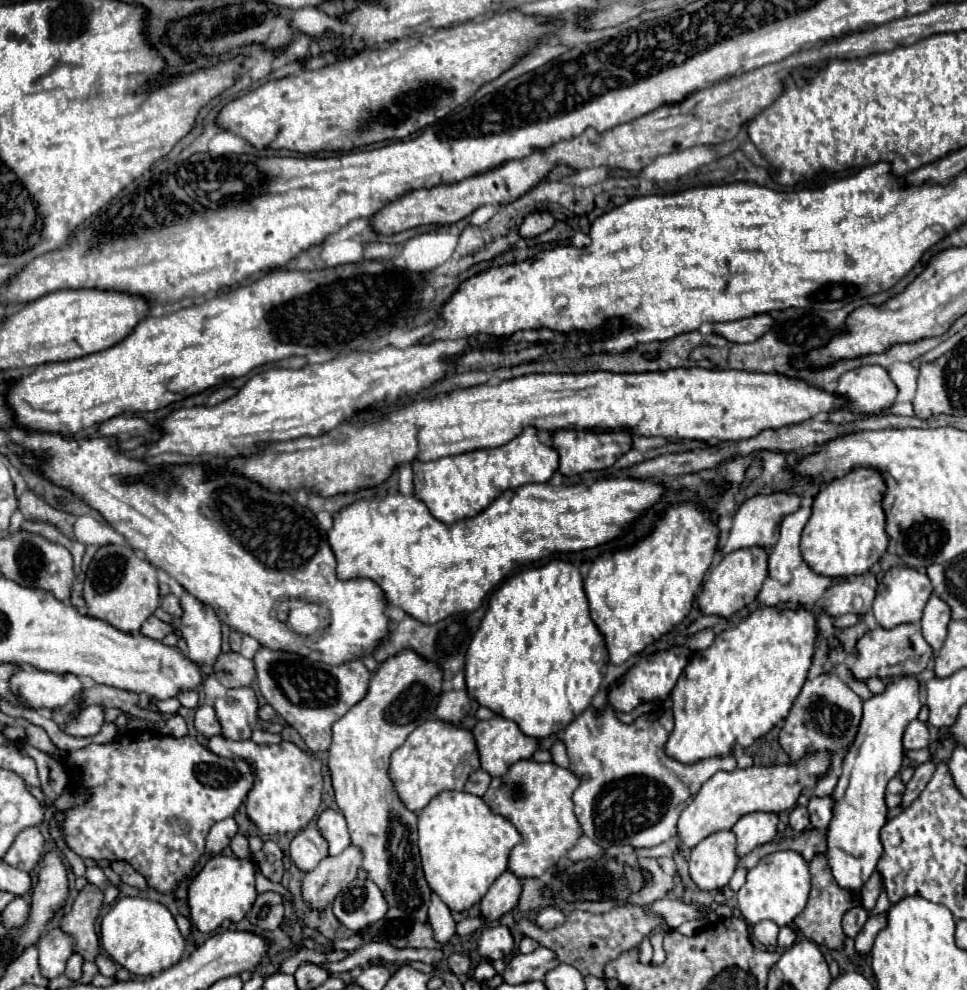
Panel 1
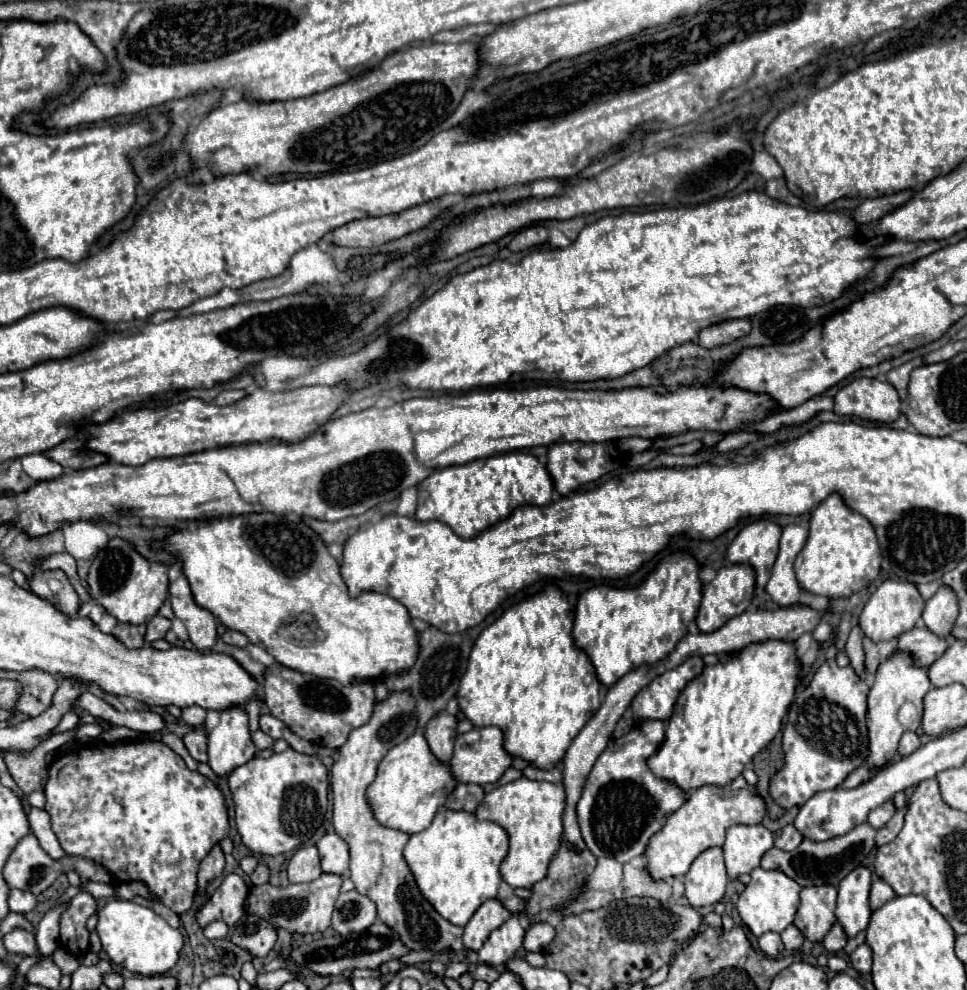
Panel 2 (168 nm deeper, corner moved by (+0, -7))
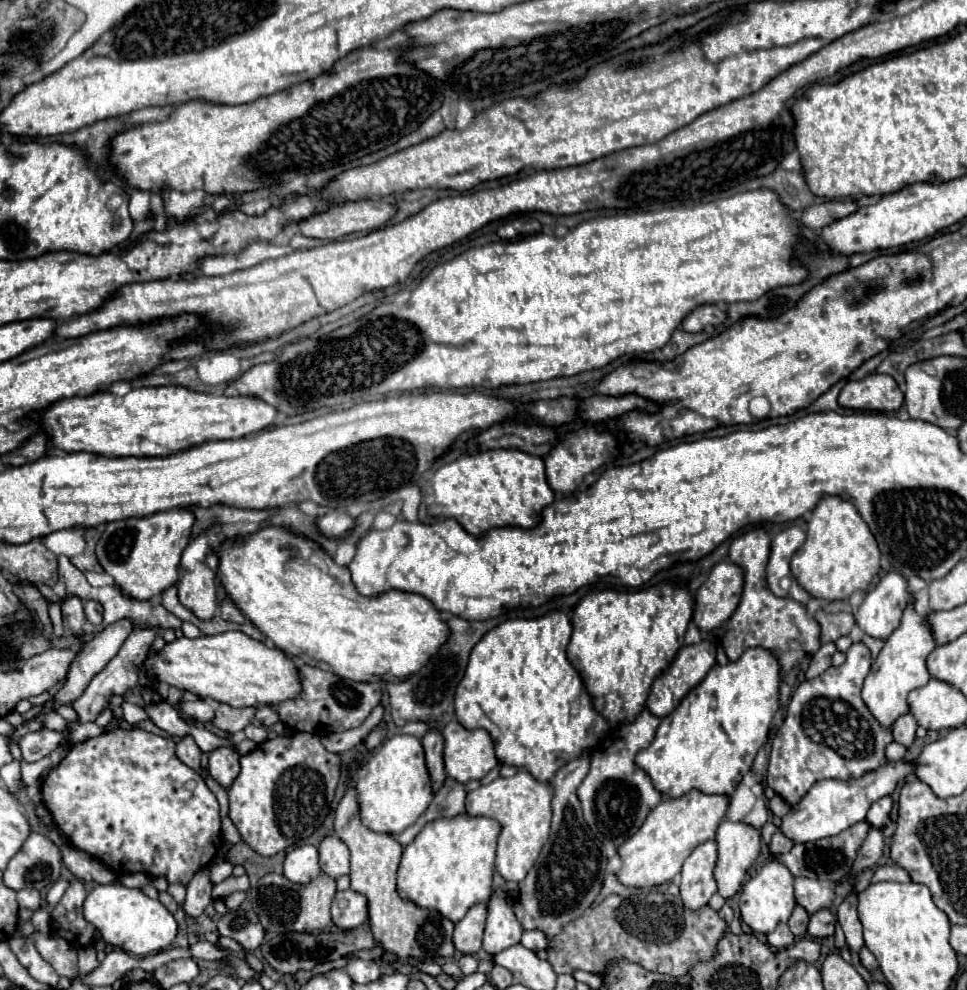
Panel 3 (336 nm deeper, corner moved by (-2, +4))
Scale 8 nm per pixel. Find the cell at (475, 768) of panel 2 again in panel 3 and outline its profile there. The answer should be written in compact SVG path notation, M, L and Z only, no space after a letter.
M457 721L443 727L443 761L451 779L467 783L471 779L483 779L493 767L499 765L493 749L493 741L487 731L469 731Z

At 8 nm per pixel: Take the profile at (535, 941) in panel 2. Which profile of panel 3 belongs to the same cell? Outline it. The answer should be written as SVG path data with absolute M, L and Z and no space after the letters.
M525 931L523 939L521 939L521 945L531 951L543 951L543 949L547 949L547 943L549 941L541 931Z

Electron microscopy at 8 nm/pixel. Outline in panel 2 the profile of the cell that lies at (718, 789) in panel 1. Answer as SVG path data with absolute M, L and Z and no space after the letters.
M701 786L691 790L687 802L673 812L665 826L651 838L649 848L645 852L647 870L655 880L665 880L673 876L683 876L691 862L707 848L723 846L725 832L735 824L761 824L767 818L767 804L761 796L757 796L755 788L747 786L741 790L729 790L725 786Z

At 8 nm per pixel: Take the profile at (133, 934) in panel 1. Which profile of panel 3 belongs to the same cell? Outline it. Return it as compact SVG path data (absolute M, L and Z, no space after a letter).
M119 883L97 885L85 897L83 917L101 933L109 945L121 947L123 951L137 957L167 949L177 935L177 923L173 915L161 905L161 901L147 897L141 889L129 889Z

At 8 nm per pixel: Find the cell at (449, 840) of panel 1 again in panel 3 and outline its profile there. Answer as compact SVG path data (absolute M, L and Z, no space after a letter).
M451 817L451 819L437 819L423 827L423 831L415 837L413 843L409 843L403 849L403 857L397 871L397 891L403 901L409 901L421 909L431 909L447 917L449 921L457 923L465 917L465 913L477 905L485 903L489 895L493 893L491 877L493 877L493 863L495 863L495 847L497 847L497 833L499 833L497 821L489 817Z

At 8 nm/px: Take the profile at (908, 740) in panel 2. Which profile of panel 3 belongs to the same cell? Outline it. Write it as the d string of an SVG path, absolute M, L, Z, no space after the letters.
M905 713L901 715L893 725L891 725L891 731L893 731L893 739L905 747L909 747L915 739L915 729L917 729L917 723L913 719L911 713Z

